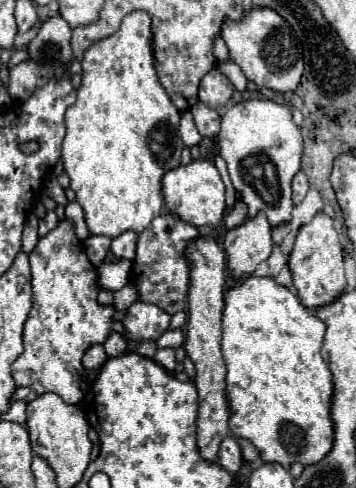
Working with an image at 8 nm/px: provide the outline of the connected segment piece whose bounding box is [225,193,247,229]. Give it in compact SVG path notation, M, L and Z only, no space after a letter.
M235 193L235 205L233 205L233 209L229 211L229 215L225 217L225 227L227 227L227 229L233 229L233 227L241 225L245 219L247 219L245 203L241 201L241 195Z

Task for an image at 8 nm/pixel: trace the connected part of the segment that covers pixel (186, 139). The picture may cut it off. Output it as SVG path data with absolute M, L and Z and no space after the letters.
M187 109L185 113L181 113L179 135L181 135L181 139L183 139L183 143L185 143L187 147L193 147L193 145L197 145L197 143L201 141L201 135L199 135L199 131L195 129L193 115L191 115L191 111L189 111L189 109Z

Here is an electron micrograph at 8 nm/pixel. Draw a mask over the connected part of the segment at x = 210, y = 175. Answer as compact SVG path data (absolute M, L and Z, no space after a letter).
M197 159L189 165L167 171L163 177L163 195L167 209L193 227L217 227L223 221L227 209L225 185L219 177L215 163L207 159Z

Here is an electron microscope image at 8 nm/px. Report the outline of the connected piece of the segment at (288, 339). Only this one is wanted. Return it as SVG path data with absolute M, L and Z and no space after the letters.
M247 275L241 283L225 291L223 357L227 365L225 393L231 409L229 431L235 437L249 439L257 447L259 457L267 463L273 461L289 467L299 461L303 465L313 465L333 447L333 427L329 415L333 375L321 357L323 335L325 323L305 309L291 289L275 283L273 277Z

